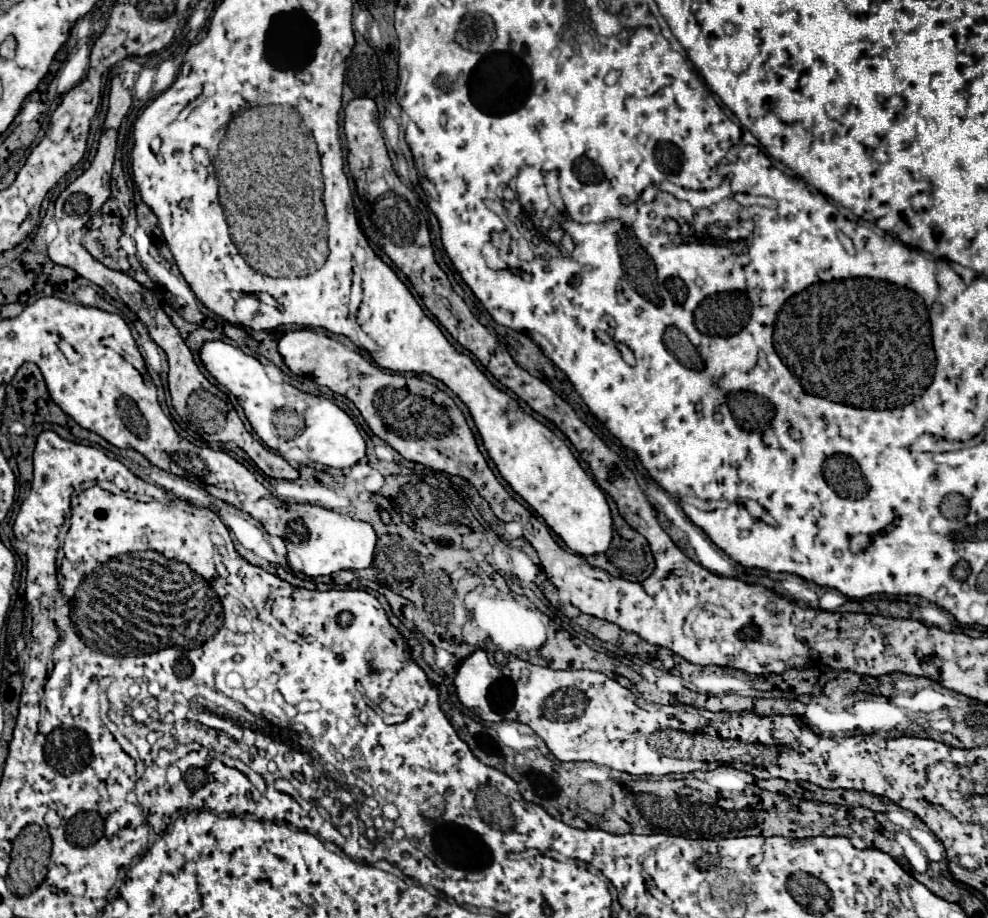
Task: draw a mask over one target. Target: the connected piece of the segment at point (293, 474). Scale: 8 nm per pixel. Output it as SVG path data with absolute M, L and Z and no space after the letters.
M254 440L254 444L236 444L246 446L246 454L256 462L256 466L270 478L284 478L284 480L296 480L298 472L278 454L270 454L268 448L264 448L260 442Z

